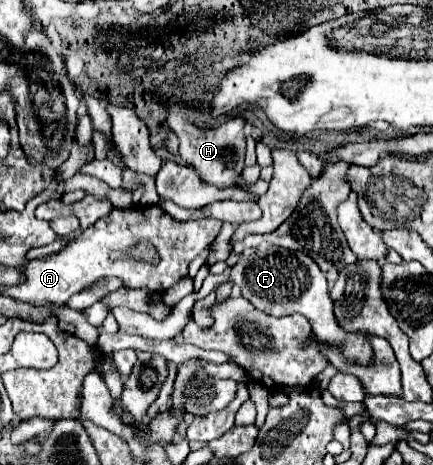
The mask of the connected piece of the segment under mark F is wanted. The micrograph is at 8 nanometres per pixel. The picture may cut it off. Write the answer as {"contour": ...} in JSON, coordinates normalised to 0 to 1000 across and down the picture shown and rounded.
{"contour":[[[624,529],[610,546],[587,546],[577,555],[554,555],[531,576],[531,602],[554,619],[554,632],[577,645],[577,654],[624,680],[661,680],[661,675],[697,675],[721,697],[725,718],[771,744],[790,744],[799,770],[822,778],[855,778],[855,740],[850,723],[831,714],[794,714],[781,697],[771,697],[767,649],[758,637],[758,611],[748,585],[734,568],[697,542],[670,542],[642,529]]]}

